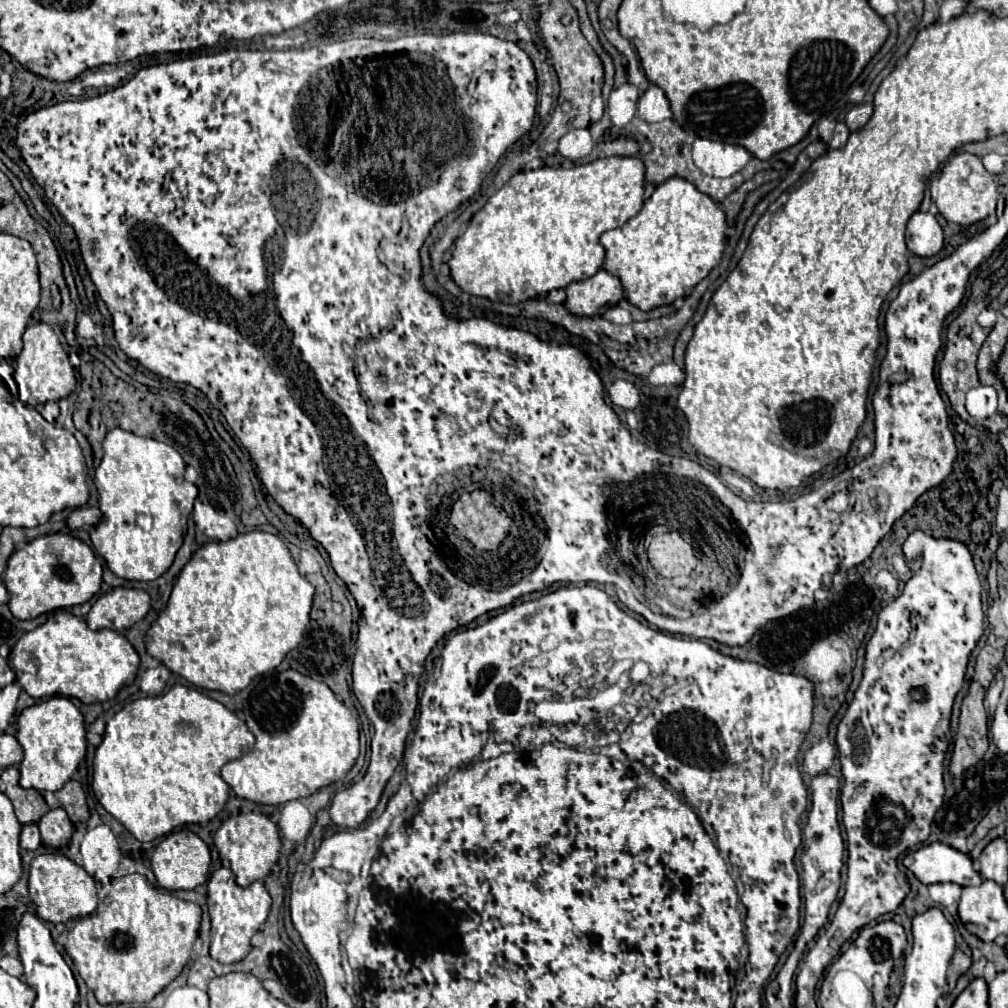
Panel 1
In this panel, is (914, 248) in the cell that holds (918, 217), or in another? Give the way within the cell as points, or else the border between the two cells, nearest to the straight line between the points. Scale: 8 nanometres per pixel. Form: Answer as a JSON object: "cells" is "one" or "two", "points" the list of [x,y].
{"cells":"one","points":[[923,232],[921,243]]}

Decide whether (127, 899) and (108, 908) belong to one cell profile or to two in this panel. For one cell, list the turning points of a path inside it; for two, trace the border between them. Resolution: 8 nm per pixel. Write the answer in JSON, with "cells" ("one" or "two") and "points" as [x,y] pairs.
{"cells":"one","points":[[110,898],[106,906]]}

